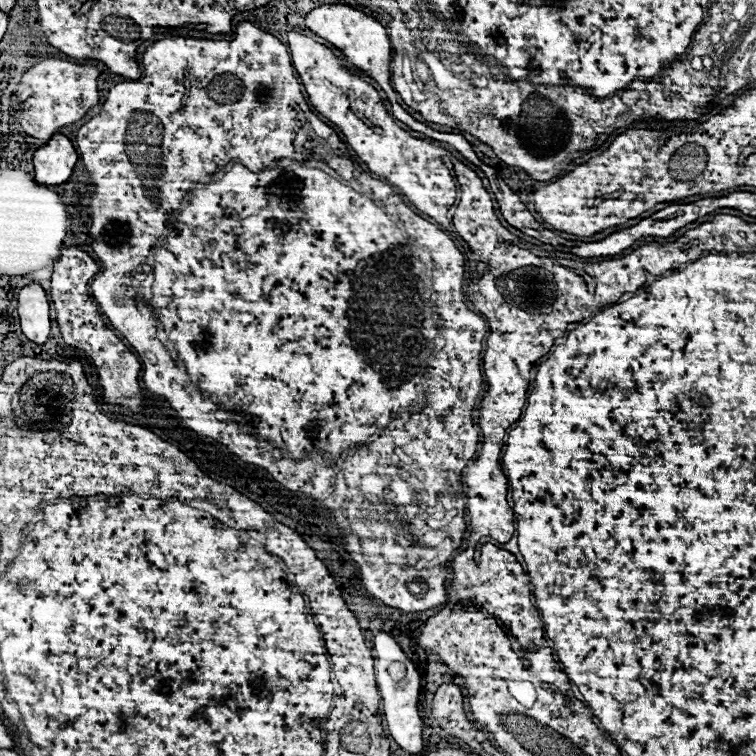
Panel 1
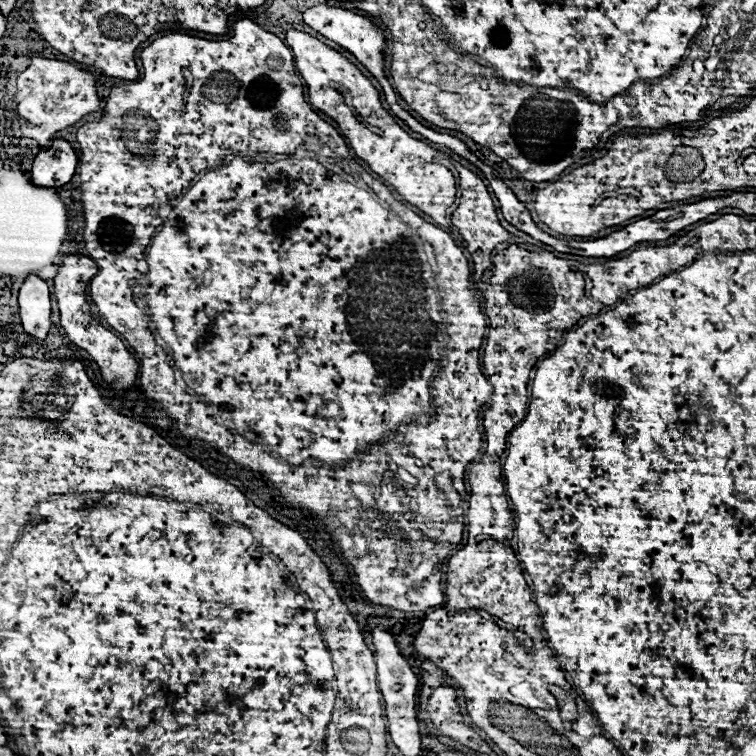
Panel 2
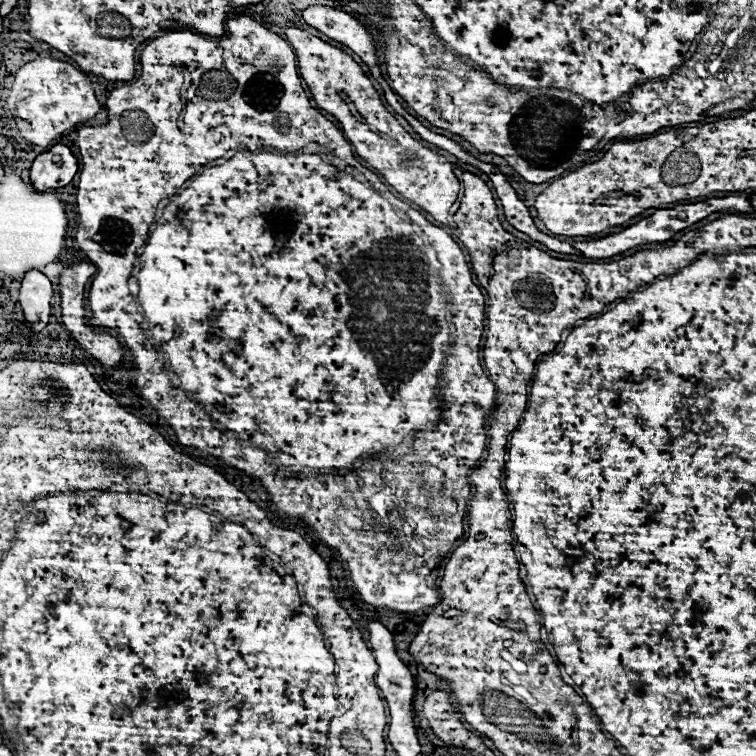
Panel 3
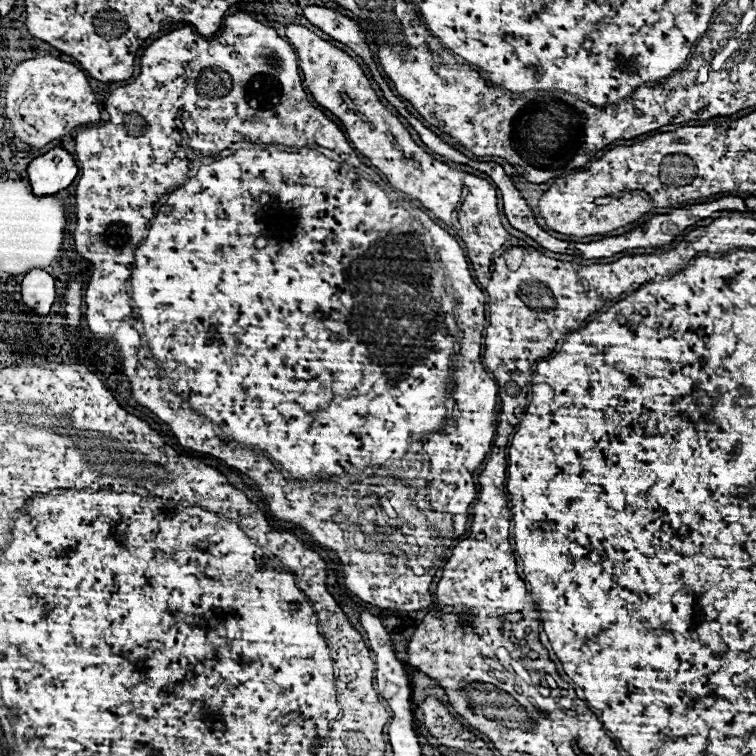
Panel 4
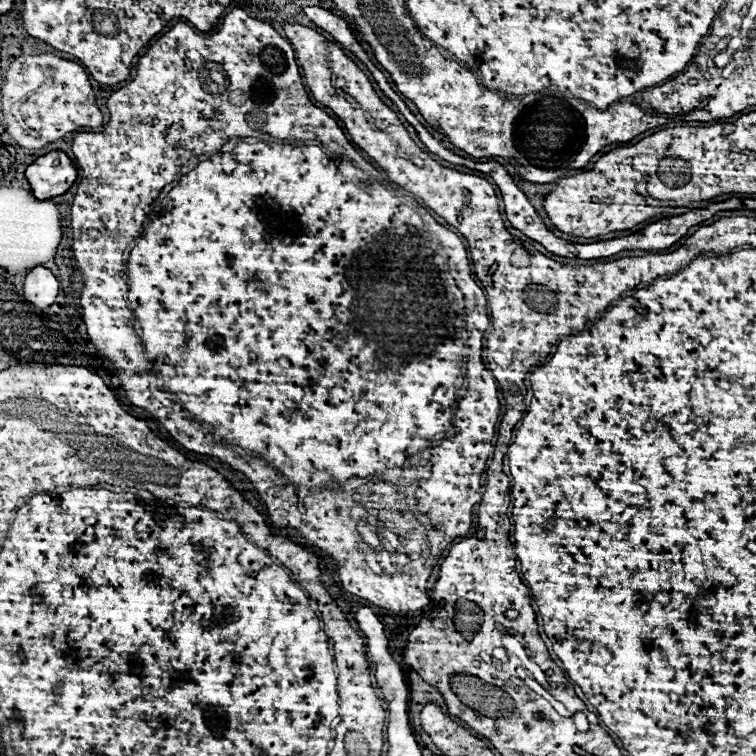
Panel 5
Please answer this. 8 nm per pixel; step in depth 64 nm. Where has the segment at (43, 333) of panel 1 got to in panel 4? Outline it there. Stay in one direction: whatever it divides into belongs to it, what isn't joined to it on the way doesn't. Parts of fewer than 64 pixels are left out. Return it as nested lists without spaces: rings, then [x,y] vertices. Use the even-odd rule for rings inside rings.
[[[40,268],[30,270],[22,280],[22,302],[38,316],[46,316],[56,298],[54,278]]]

